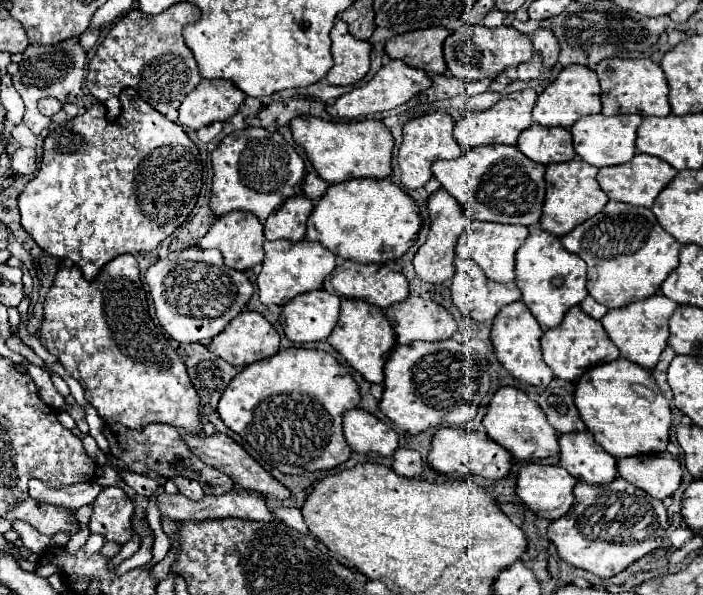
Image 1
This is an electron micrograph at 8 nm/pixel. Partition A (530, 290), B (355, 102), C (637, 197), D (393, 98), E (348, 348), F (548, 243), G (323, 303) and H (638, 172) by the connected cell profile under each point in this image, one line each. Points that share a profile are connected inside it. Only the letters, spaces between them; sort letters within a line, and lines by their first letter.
A F
B D
C H
E
G

